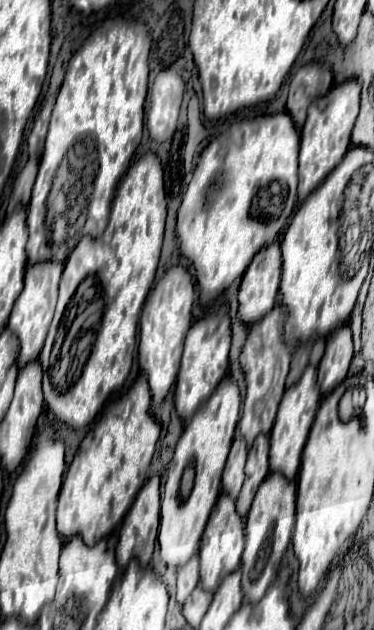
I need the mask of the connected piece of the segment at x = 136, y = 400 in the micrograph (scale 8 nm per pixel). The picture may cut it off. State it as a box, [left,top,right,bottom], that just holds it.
[58,377,160,543]

